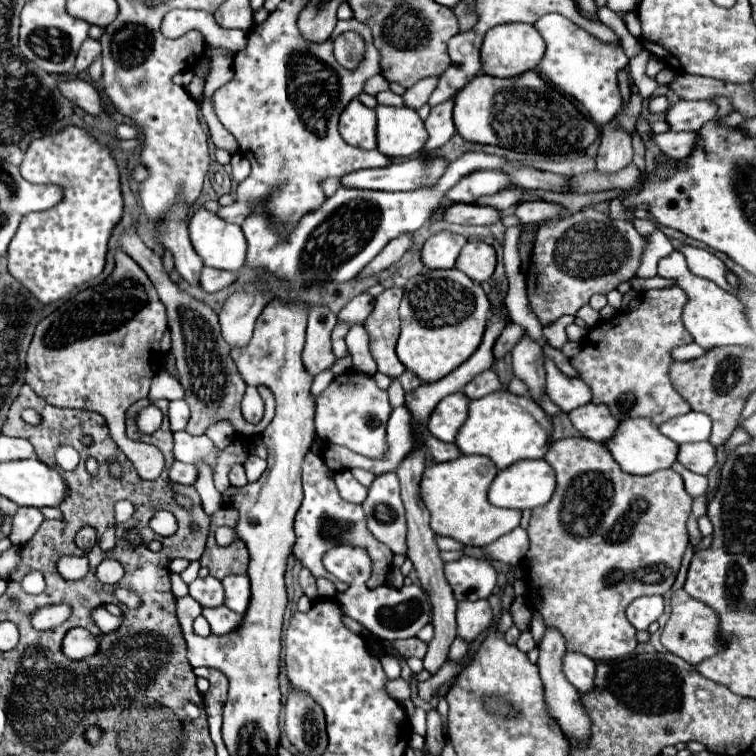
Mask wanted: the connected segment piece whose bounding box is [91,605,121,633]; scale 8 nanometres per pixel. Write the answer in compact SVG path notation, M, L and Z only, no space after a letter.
M101 605L101 607L95 607L91 613L93 613L93 617L91 617L91 619L99 625L99 629L101 629L103 633L115 631L115 627L119 627L119 625L121 625L121 617L111 615L103 605Z

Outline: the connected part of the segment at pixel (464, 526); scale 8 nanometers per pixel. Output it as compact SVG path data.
M461 455L447 463L425 467L421 481L421 497L431 513L431 529L435 535L445 535L461 545L489 545L501 535L519 527L521 511L499 509L487 501L491 479L497 475L495 463L485 455Z

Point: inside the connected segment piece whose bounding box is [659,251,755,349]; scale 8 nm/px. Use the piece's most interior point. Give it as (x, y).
(713, 316)

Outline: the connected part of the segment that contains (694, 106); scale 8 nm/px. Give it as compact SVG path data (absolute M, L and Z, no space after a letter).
M677 101L677 105L669 107L665 121L671 131L697 131L713 115L717 115L717 109L711 101Z

